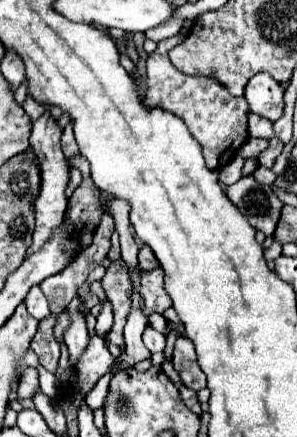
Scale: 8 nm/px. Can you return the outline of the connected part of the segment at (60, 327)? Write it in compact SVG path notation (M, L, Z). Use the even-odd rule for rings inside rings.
M62 310L58 316L56 316L56 324L54 324L54 338L62 344L64 342L64 332L68 330L70 326L70 316L68 316L68 310Z

